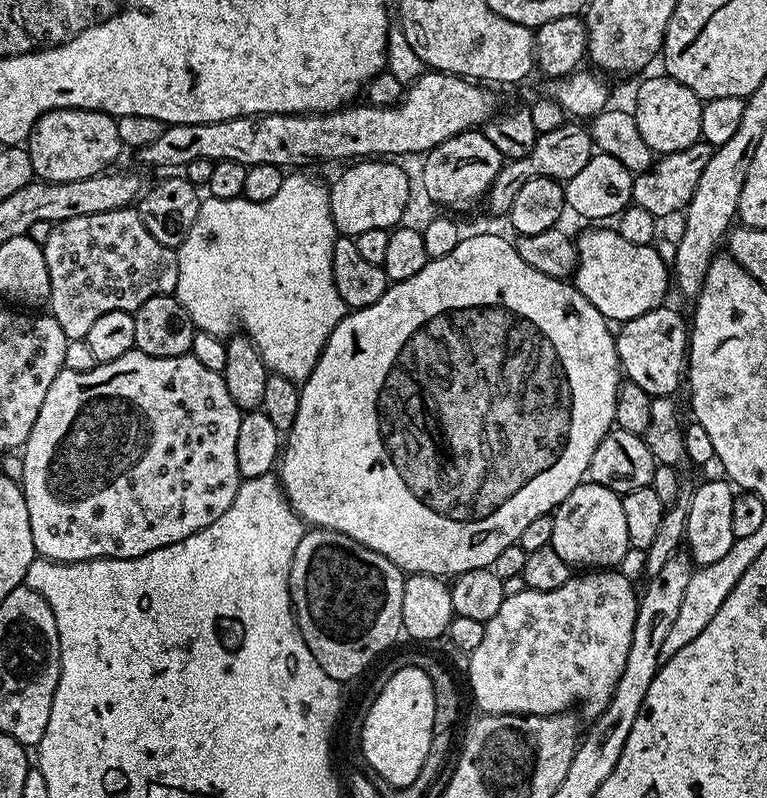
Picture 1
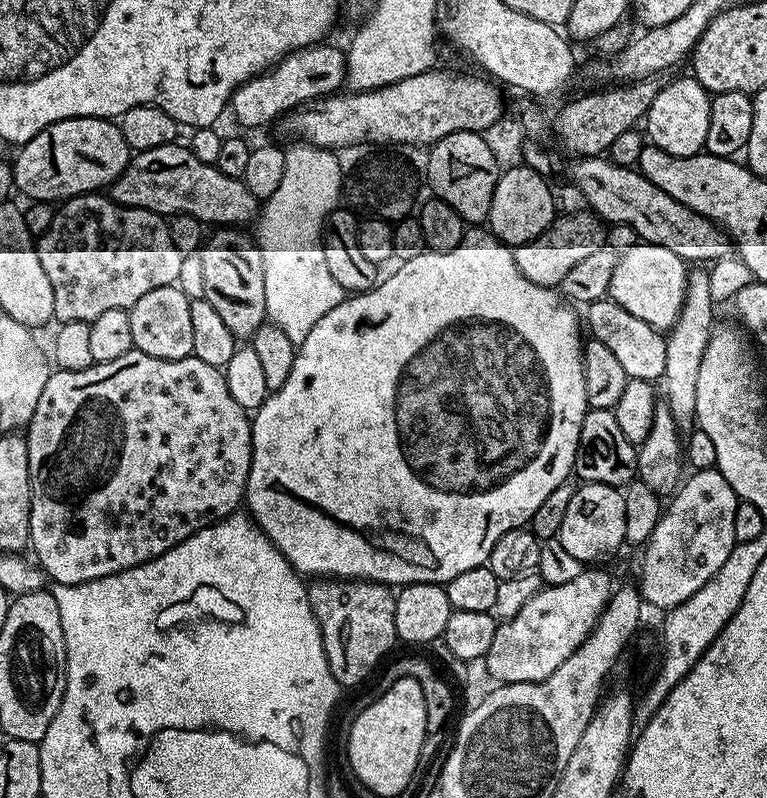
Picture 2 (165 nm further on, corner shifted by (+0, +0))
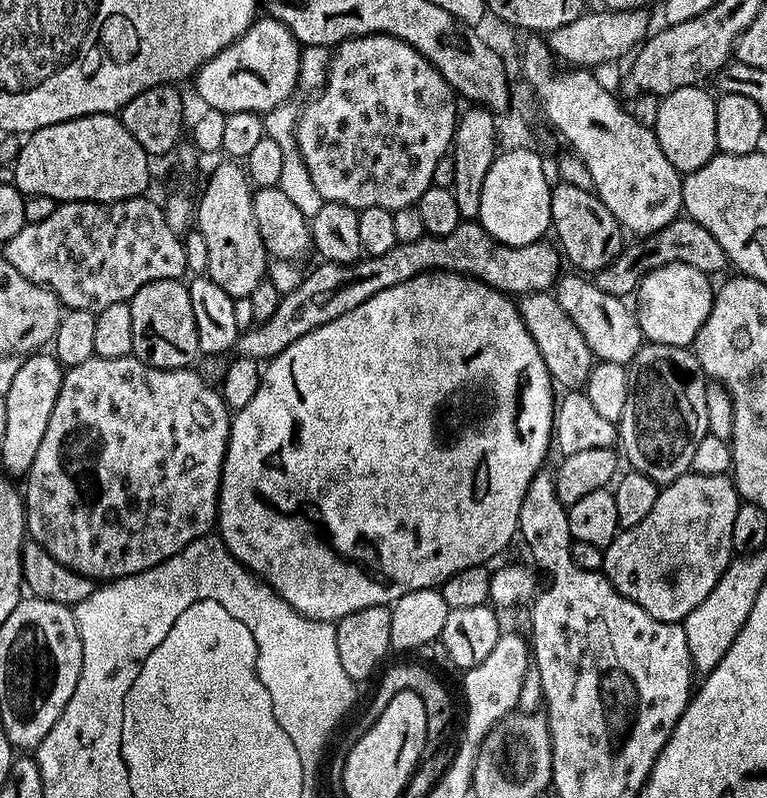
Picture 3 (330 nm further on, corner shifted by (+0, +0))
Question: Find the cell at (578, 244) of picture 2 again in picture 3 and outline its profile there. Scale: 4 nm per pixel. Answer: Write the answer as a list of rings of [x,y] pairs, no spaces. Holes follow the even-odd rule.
[[[465,219],[450,234],[426,234],[418,238],[418,242],[396,243],[381,256],[364,256],[354,264],[317,263],[317,268],[309,276],[307,273],[293,292],[281,295],[274,318],[252,326],[256,328],[243,329],[235,351],[254,361],[267,362],[282,354],[286,346],[298,342],[298,338],[310,334],[310,330],[318,330],[318,326],[342,318],[342,314],[354,310],[354,306],[362,306],[366,298],[374,298],[374,294],[390,286],[405,284],[423,272],[457,272],[459,276],[471,276],[505,294],[547,292],[561,275],[562,256],[551,243],[544,243],[543,239],[538,239],[522,246],[503,244],[475,219]]]

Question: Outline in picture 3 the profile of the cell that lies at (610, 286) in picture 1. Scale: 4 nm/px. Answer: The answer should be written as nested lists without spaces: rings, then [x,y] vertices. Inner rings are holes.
[[[682,262],[650,270],[634,293],[634,311],[640,322],[641,337],[653,344],[689,347],[710,314],[714,284],[708,280],[711,280],[709,273],[694,270],[694,266]]]

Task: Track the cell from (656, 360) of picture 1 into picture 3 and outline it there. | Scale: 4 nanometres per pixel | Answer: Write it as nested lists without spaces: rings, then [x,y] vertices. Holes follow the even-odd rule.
[[[584,274],[561,275],[554,285],[554,295],[557,302],[570,314],[574,326],[582,330],[582,338],[586,338],[586,346],[590,346],[593,357],[597,361],[605,360],[615,364],[628,365],[638,354],[642,337],[640,322],[631,307],[628,308],[621,297],[614,294],[602,294],[598,286]]]

